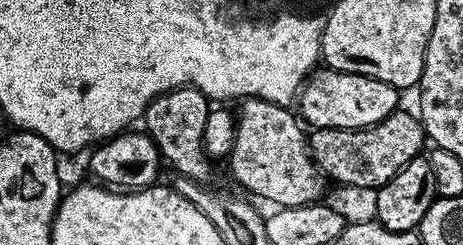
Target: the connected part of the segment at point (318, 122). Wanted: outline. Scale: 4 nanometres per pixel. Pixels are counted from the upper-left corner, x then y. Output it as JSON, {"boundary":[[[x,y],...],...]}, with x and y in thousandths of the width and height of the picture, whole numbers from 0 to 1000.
{"boundary":[[[685,282],[659,327],[646,376],[646,469],[670,522],[749,518],[769,527],[799,518],[827,494],[847,453],[860,449],[860,359],[836,347],[790,306],[769,306],[747,290]]]}

